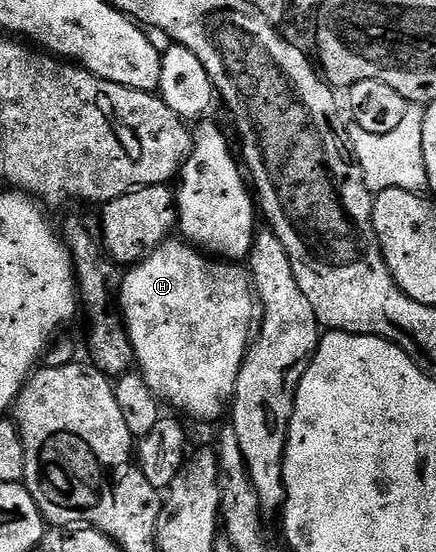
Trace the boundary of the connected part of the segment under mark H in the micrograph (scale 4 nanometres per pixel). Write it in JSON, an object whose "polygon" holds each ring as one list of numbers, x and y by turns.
{"polygon":[[170,238,142,256,122,275,119,303,125,328,129,331,131,338,136,367,139,369,141,377,147,382,149,389,157,395,158,401,164,402,166,405,169,403,171,407,178,408,179,411,186,412,187,415,194,416,197,420,213,420,224,408,226,411,227,405,232,401,239,370,245,361,245,353,249,351,251,333,255,328,255,289,250,273,240,263,222,262,216,258,210,258,184,239]]}

